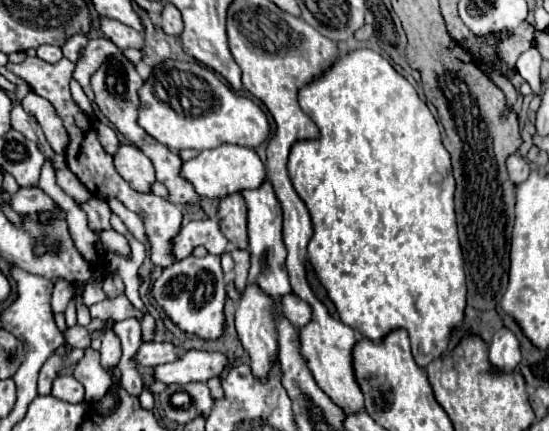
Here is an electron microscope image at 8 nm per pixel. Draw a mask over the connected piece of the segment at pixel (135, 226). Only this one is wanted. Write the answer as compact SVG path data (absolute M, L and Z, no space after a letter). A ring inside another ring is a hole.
M111 199L109 201L109 207L111 207L113 213L117 213L121 217L121 221L127 225L127 229L133 233L135 239L139 239L141 243L147 243L147 233L145 233L143 221L135 213L131 213L129 209L125 209L117 199Z

